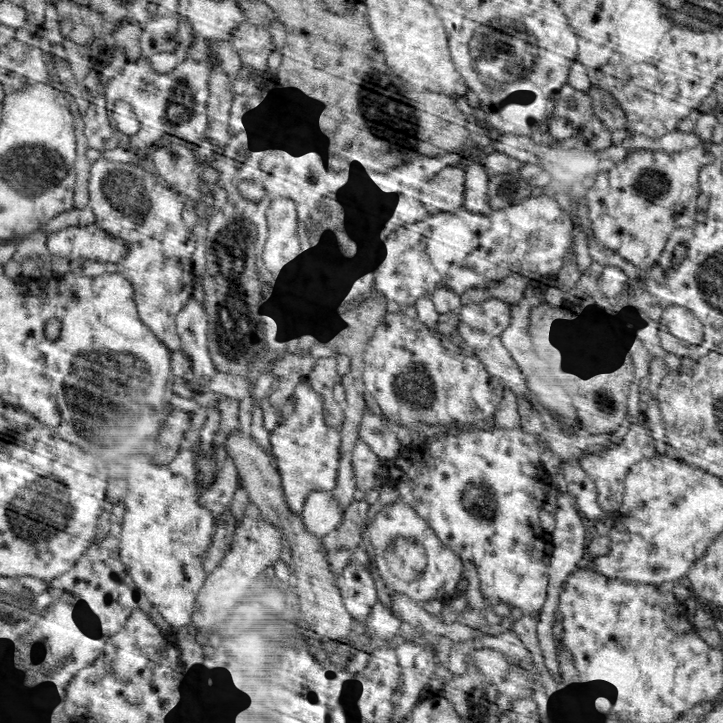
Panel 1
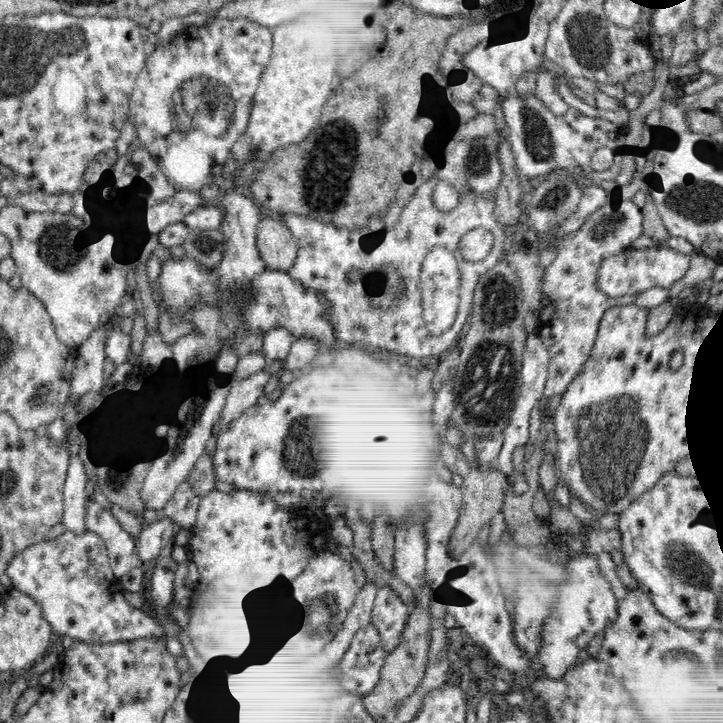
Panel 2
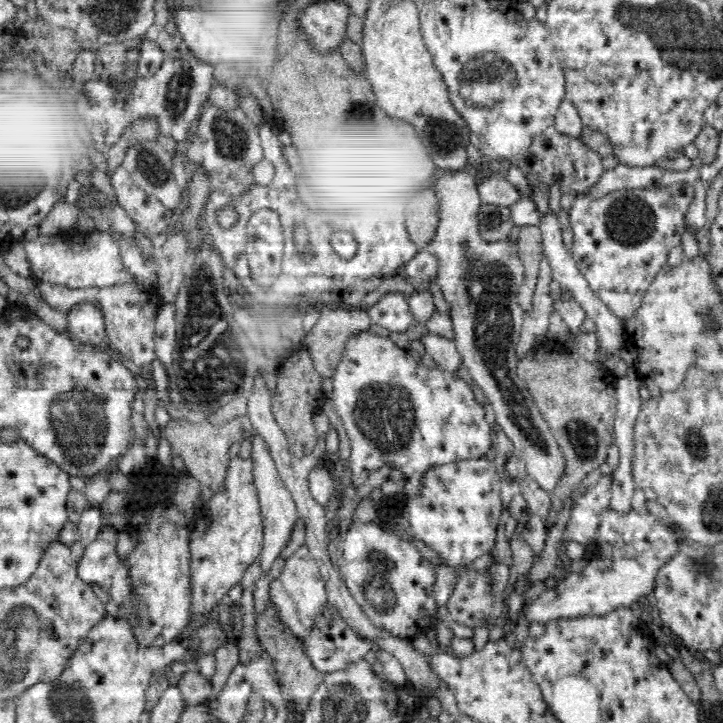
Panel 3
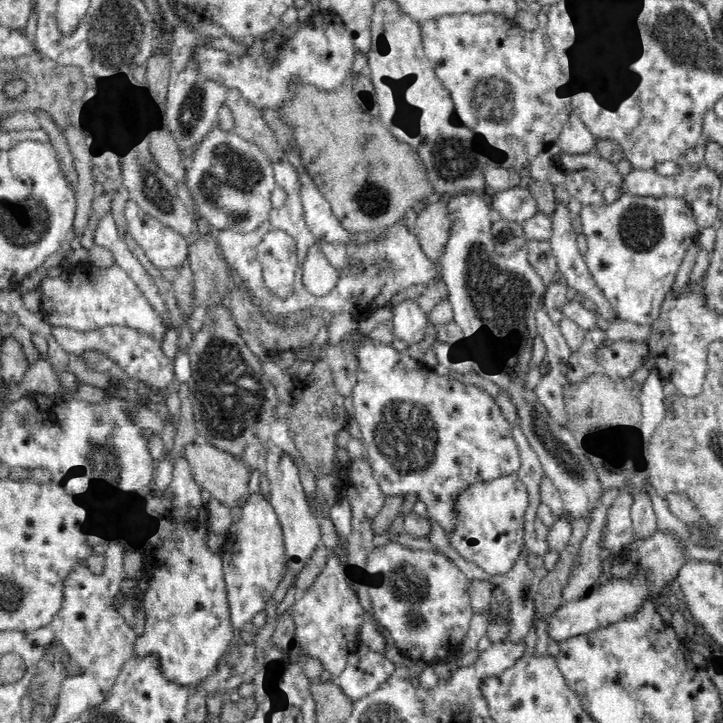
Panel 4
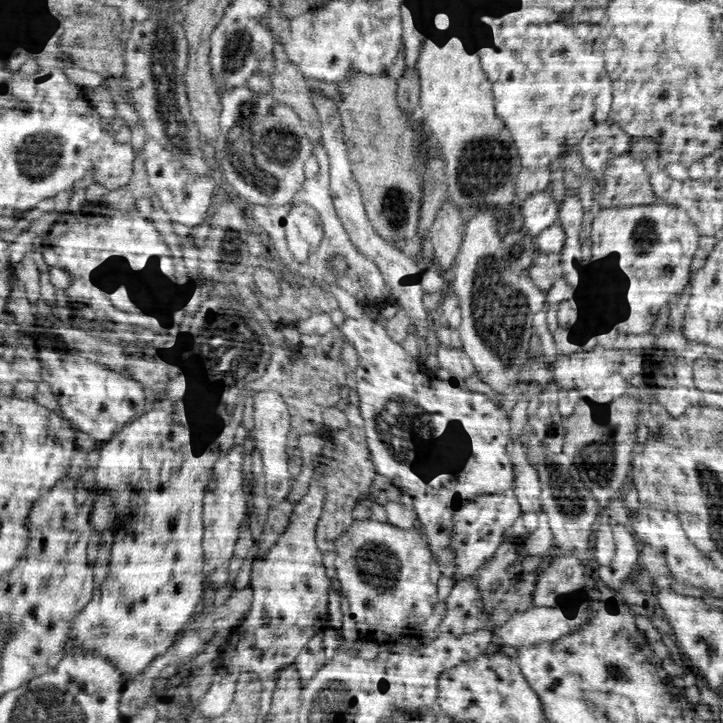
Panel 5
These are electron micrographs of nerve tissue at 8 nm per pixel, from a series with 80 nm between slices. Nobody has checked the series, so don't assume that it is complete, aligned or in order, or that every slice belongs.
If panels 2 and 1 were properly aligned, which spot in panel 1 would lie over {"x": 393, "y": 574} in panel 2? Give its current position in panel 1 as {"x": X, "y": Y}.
{"x": 331, "y": 522}

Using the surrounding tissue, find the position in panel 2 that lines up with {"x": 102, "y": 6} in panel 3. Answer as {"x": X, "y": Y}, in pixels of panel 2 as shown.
{"x": 601, "y": 48}

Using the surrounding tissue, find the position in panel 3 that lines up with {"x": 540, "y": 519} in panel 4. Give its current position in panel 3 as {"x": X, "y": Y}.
{"x": 513, "y": 506}

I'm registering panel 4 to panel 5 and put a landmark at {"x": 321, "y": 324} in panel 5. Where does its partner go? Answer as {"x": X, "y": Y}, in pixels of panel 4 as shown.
{"x": 312, "y": 346}

